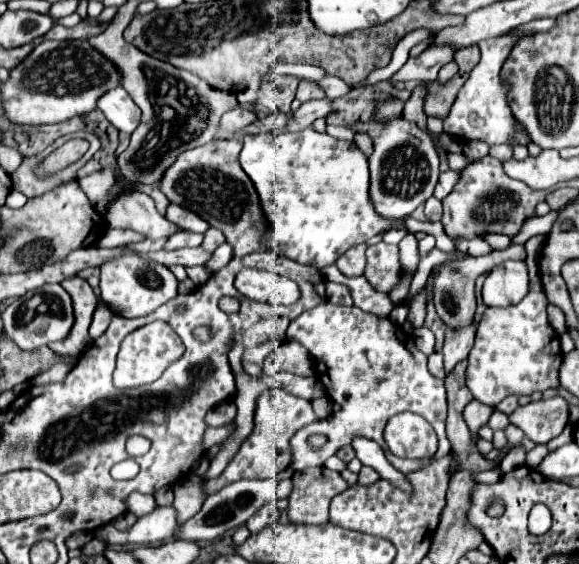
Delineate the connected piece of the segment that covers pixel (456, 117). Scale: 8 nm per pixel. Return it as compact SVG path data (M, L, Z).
M509 31L495 39L479 41L481 61L471 71L467 83L463 85L463 89L459 91L459 95L451 107L449 117L443 121L445 133L449 133L451 137L457 137L465 143L469 143L469 141L485 141L487 145L501 145L501 143L529 145L531 143L531 137L525 131L519 131L515 127L515 117L513 117L513 113L509 109L509 101L507 101L509 85L501 79L501 67L507 61L507 57L517 41L519 41L519 37L515 31Z

